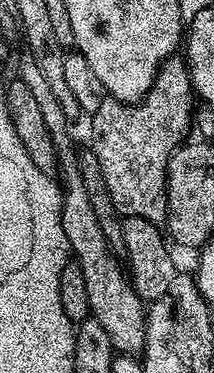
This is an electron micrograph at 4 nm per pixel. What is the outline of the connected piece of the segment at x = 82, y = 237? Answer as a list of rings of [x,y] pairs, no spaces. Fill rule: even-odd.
[[[22,53],[17,62],[19,80],[31,88],[31,96],[35,96],[35,104],[39,104],[39,112],[43,112],[43,122],[51,132],[53,147],[57,153],[59,167],[59,185],[63,191],[61,196],[61,219],[63,232],[67,232],[67,240],[72,257],[83,268],[83,281],[87,287],[87,300],[91,304],[90,315],[107,332],[114,351],[118,355],[140,355],[145,348],[145,315],[146,303],[135,292],[133,283],[129,281],[126,267],[122,259],[116,258],[107,244],[107,236],[103,236],[103,228],[99,228],[99,220],[95,216],[95,208],[91,208],[91,196],[87,196],[87,188],[83,188],[83,176],[77,163],[78,147],[73,147],[73,138],[69,135],[71,120],[63,112],[59,100],[55,100],[55,92],[51,92],[51,84],[47,84],[47,76],[43,76],[43,68],[31,53]]]

